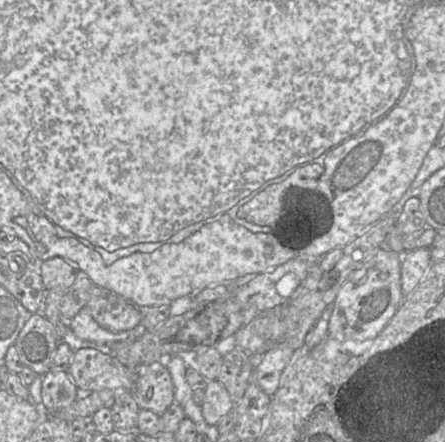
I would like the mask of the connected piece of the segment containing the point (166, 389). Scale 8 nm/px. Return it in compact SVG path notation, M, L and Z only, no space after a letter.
M165 360L140 365L136 370L134 398L140 410L163 414L174 403L174 386L171 375L165 367Z

